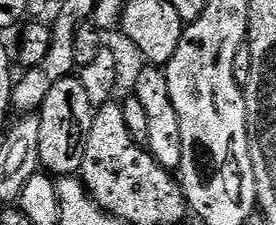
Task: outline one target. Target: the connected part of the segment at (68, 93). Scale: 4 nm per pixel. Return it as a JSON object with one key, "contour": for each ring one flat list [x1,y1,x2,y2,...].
{"contour":[[77,76,61,78,44,96,44,104,37,111,40,120,41,169,51,176,74,176,84,164,84,148,88,144,88,132,92,132,95,107,88,100,84,84]]}

